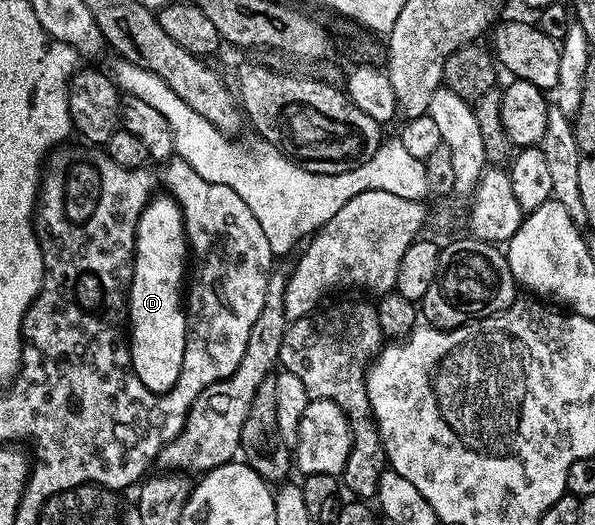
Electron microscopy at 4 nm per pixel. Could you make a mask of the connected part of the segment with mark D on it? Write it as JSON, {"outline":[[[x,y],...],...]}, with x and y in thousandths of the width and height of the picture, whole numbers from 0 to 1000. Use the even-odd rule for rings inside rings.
{"outline":[[[286,371],[274,373],[250,381],[229,427],[229,488],[222,499],[222,531],[215,545],[213,617],[218,621],[222,703],[254,749],[284,749],[299,730],[299,714],[309,705],[313,638],[319,617],[313,589],[303,583],[306,545],[313,535],[309,495],[319,490],[316,455],[309,450],[309,411],[303,390]]]}

